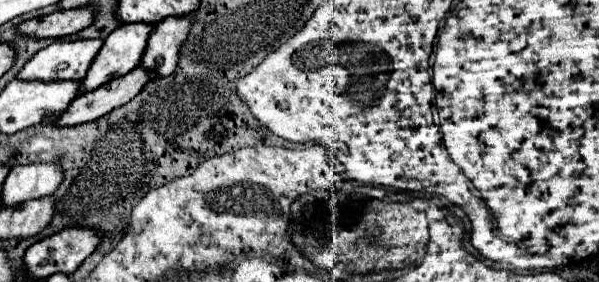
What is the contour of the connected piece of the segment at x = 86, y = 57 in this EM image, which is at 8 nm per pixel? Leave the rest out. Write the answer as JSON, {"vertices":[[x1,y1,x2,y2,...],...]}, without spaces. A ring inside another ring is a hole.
{"vertices":[[76,39,76,41,54,41,50,47,38,51,20,71,18,79,24,81,58,81,72,79,80,81,86,77,94,57,102,47,102,39]]}

